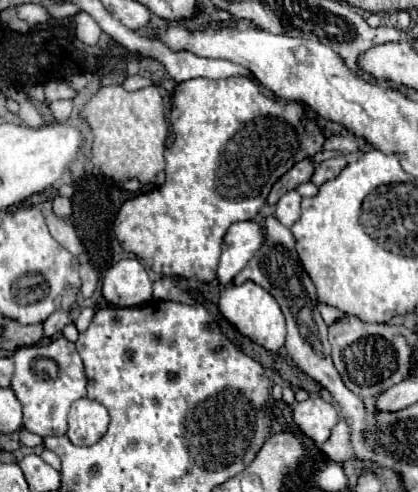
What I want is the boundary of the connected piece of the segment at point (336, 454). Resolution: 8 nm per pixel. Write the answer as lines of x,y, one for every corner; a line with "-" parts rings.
339,420
339,424
331,430
331,436
327,442
319,446
319,450
327,456
327,460
343,464
353,458
353,446
351,446
351,426
347,420

